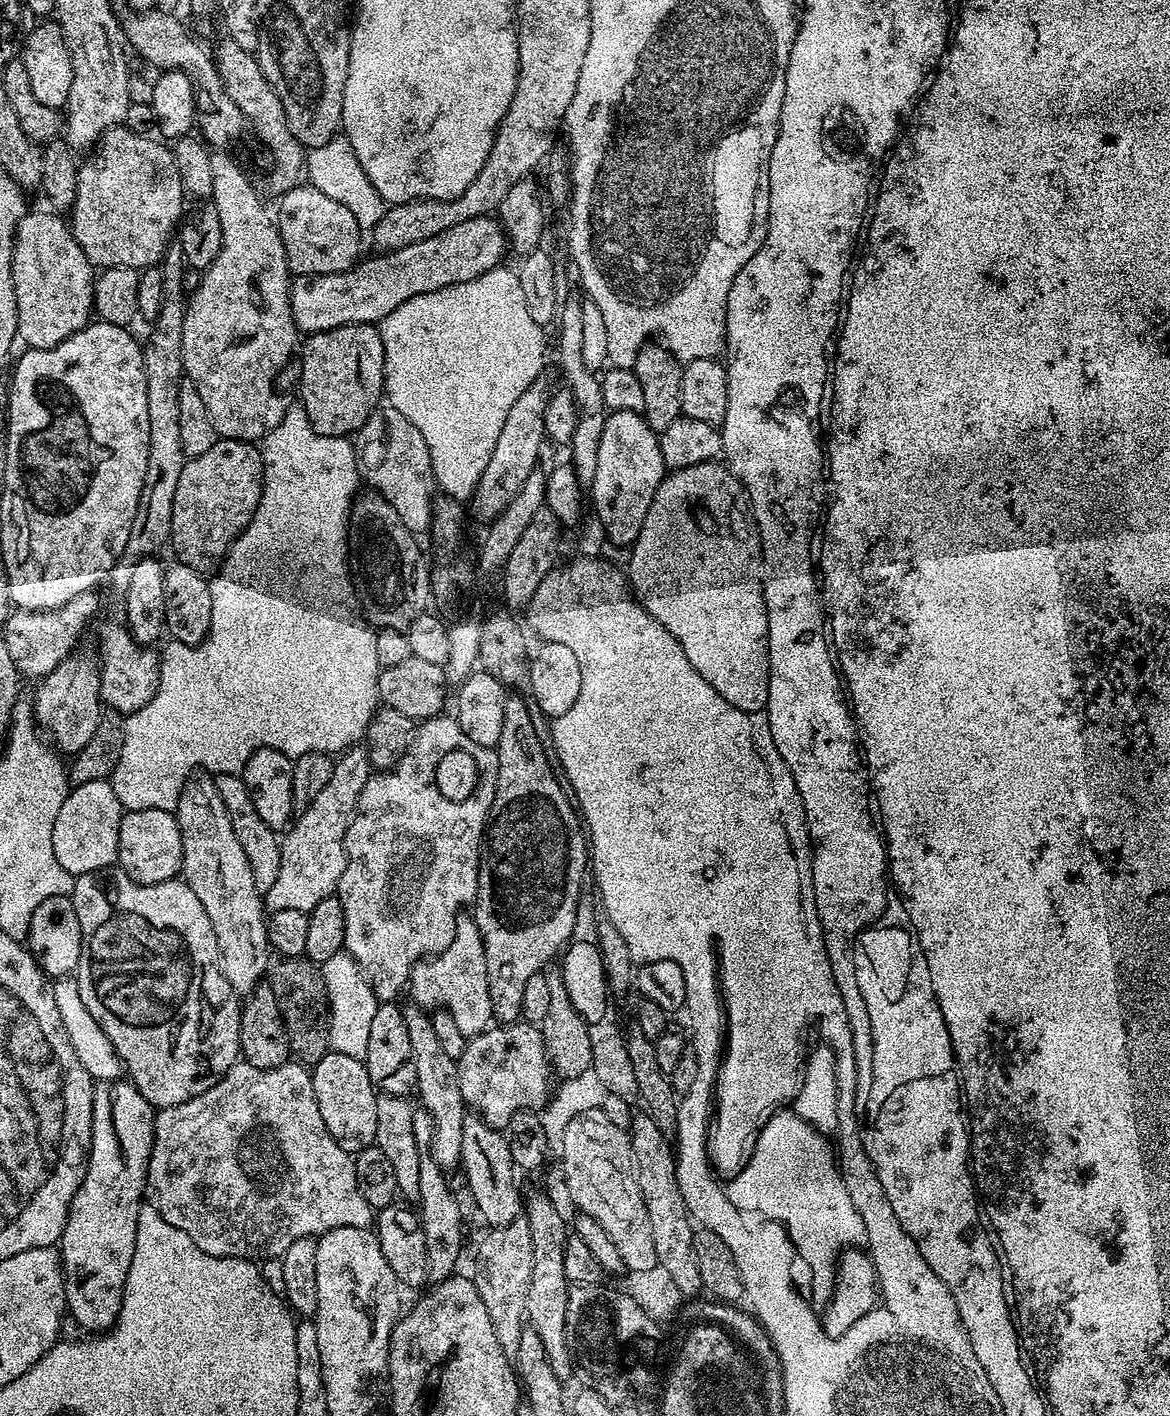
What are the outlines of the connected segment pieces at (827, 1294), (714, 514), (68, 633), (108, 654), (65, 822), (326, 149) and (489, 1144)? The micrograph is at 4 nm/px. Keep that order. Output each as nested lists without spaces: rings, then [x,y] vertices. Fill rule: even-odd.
[[[781,1110],[773,1114],[765,1122],[763,1130],[758,1134],[758,1142],[746,1162],[746,1166],[737,1175],[727,1181],[726,1191],[730,1202],[745,1214],[757,1212],[760,1218],[775,1222],[785,1228],[792,1240],[795,1255],[800,1256],[807,1267],[816,1274],[816,1300],[813,1309],[824,1310],[831,1302],[835,1289],[838,1261],[847,1249],[863,1249],[867,1245],[866,1225],[854,1210],[854,1202],[850,1202],[850,1193],[840,1177],[837,1157],[822,1133],[812,1128],[801,1116],[792,1110]]]
[[[713,462],[669,471],[654,494],[654,502],[650,502],[650,510],[646,510],[646,522],[638,534],[636,543],[631,545],[631,552],[632,557],[628,560],[628,568],[626,567],[626,580],[636,603],[674,637],[678,646],[682,646],[682,650],[686,650],[690,666],[694,666],[694,670],[698,670],[698,674],[702,674],[702,678],[706,678],[706,682],[710,682],[710,686],[718,690],[718,694],[727,704],[743,712],[764,712],[768,706],[768,613],[764,605],[762,572],[758,567],[758,561],[762,556],[760,531],[756,529],[752,506],[748,503],[744,487],[740,485],[739,478],[732,473],[731,468],[723,463]]]
[[[82,590],[78,598],[70,598],[66,606],[55,608],[53,612],[26,612],[16,610],[3,621],[2,639],[6,642],[6,650],[10,650],[10,658],[14,658],[14,666],[21,677],[36,676],[42,678],[58,666],[58,662],[73,655],[76,643],[84,632],[84,627],[92,620],[92,615],[100,608],[97,593],[92,590]]]
[[[112,624],[100,632],[100,698],[115,712],[131,714],[154,698],[160,681],[160,658],[155,647],[140,644],[131,631],[120,624]]]
[[[111,779],[75,785],[69,791],[66,802],[62,802],[58,818],[54,818],[52,841],[60,863],[65,866],[84,864],[80,866],[113,867],[117,863],[118,830],[125,811],[118,802],[118,794],[114,794]]]
[[[342,134],[330,138],[326,146],[311,149],[306,156],[306,180],[313,184],[322,194],[334,198],[334,202],[342,202],[350,214],[358,222],[362,230],[370,230],[382,218],[386,201],[374,190],[370,178],[366,178],[366,170],[362,170],[362,162],[358,162],[358,154],[354,154],[354,146]]]
[[[465,1115],[460,1168],[468,1179],[468,1192],[489,1229],[505,1228],[510,1226],[510,1222],[521,1219],[522,1196],[520,1200],[520,1188],[515,1180],[518,1172],[510,1158],[510,1146],[501,1129],[487,1125],[478,1115]]]

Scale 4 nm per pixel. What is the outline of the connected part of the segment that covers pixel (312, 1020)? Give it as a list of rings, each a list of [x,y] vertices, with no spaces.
[[[277,955],[269,963],[266,983],[274,990],[288,1031],[290,1053],[299,1063],[311,1066],[330,1051],[328,1046],[328,995],[320,968],[304,956]]]

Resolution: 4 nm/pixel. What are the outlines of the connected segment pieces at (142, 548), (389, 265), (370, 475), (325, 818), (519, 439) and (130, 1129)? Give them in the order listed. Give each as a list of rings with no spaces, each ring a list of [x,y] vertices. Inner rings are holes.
[[[169,245],[161,260],[160,273],[163,278],[162,307],[152,321],[154,327],[141,352],[143,370],[146,371],[146,415],[150,418],[150,454],[146,462],[146,478],[142,490],[136,497],[134,522],[128,525],[128,544],[122,549],[125,557],[152,558],[160,547],[172,539],[174,518],[174,490],[178,490],[178,478],[186,459],[182,450],[182,437],[178,431],[178,390],[184,379],[182,337],[185,326],[187,295],[182,276],[185,270],[182,248]]]
[[[492,216],[470,218],[470,222],[458,222],[458,226],[450,226],[450,230],[442,230],[442,234],[434,234],[434,238],[426,238],[426,242],[414,242],[414,246],[402,246],[402,250],[394,250],[383,254],[372,254],[372,257],[361,259],[355,268],[338,274],[322,274],[321,276],[297,276],[290,284],[290,310],[301,333],[329,332],[347,324],[376,324],[385,320],[402,302],[415,296],[430,294],[434,290],[442,290],[451,284],[465,284],[477,280],[492,268],[501,267],[506,252],[506,237],[499,219]]]
[[[377,406],[366,418],[366,422],[354,433],[354,463],[361,481],[364,480],[371,491],[382,494],[394,510],[398,510],[398,518],[413,534],[427,533],[432,526],[432,506],[438,492],[435,476],[432,475],[432,451],[426,446],[426,438],[404,417],[403,412],[394,410],[391,406]]]
[[[353,746],[347,749],[336,760],[330,783],[318,794],[318,798],[314,798],[314,802],[310,802],[310,806],[306,806],[304,812],[299,813],[291,821],[290,827],[280,840],[278,878],[274,881],[274,886],[270,886],[270,890],[262,896],[264,907],[269,913],[278,910],[302,910],[310,913],[323,899],[335,893],[338,882],[342,878],[342,870],[346,870],[348,861],[348,856],[344,853],[344,832],[348,828],[348,823],[352,821],[352,813],[356,811],[356,800],[362,794],[362,786],[366,786],[373,771],[372,763],[368,761],[367,747]]]
[[[536,382],[527,388],[510,406],[510,414],[506,414],[506,422],[502,426],[502,434],[498,434],[498,442],[494,442],[494,454],[490,454],[490,462],[486,462],[486,470],[482,470],[482,478],[476,484],[476,490],[470,497],[470,512],[483,522],[491,522],[510,506],[510,502],[522,490],[526,478],[537,471],[536,459],[540,456],[540,443],[545,443],[544,415],[548,406],[549,389]]]
[[[119,1078],[108,1083],[97,1083],[92,1093],[92,1149],[88,1151],[88,1169],[82,1178],[82,1186],[78,1186],[78,1194],[74,1194],[72,1205],[66,1218],[66,1226],[60,1235],[58,1251],[60,1253],[60,1263],[64,1269],[64,1302],[66,1312],[69,1317],[76,1319],[76,1324],[80,1328],[85,1328],[88,1334],[103,1334],[114,1327],[117,1318],[122,1310],[122,1298],[124,1297],[124,1287],[126,1278],[130,1272],[130,1262],[134,1258],[134,1242],[136,1241],[136,1209],[138,1202],[145,1199],[146,1173],[148,1171],[148,1159],[152,1153],[152,1139],[154,1138],[154,1109],[146,1098],[127,1079]]]

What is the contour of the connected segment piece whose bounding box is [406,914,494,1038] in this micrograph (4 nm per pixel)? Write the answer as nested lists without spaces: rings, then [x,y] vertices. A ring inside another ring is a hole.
[[[461,915],[456,922],[454,942],[446,950],[425,958],[414,965],[408,977],[406,992],[411,1003],[425,1010],[443,1010],[458,1022],[465,1038],[471,1038],[486,1031],[493,1023],[490,1002],[490,986],[486,986],[486,954],[482,946],[482,934],[471,915]]]

